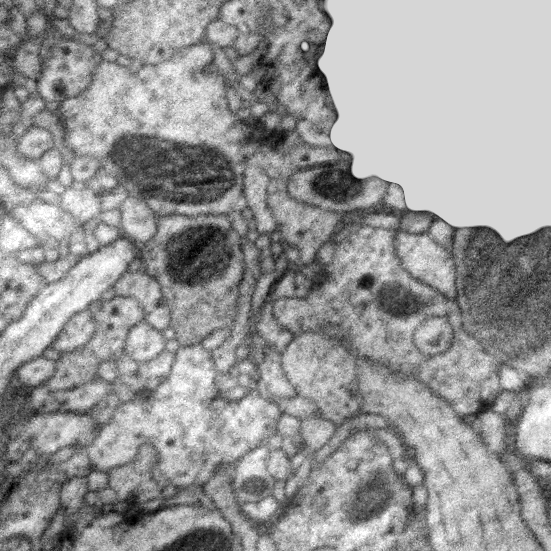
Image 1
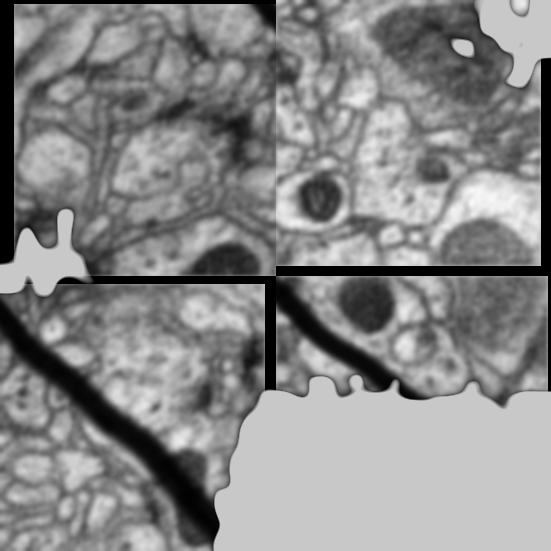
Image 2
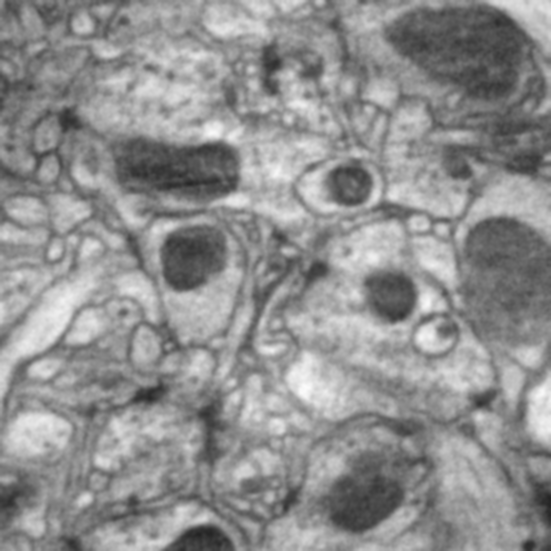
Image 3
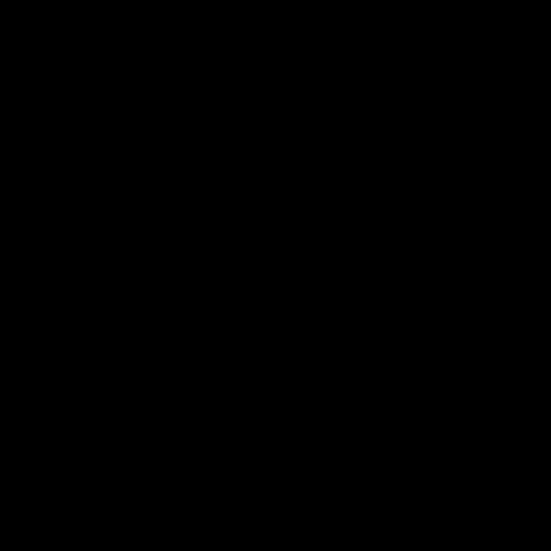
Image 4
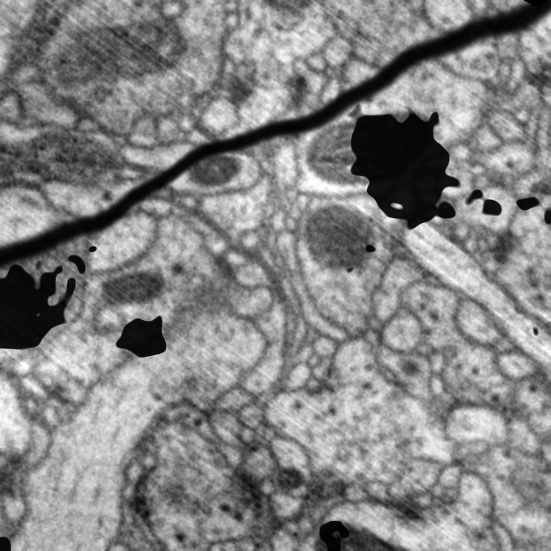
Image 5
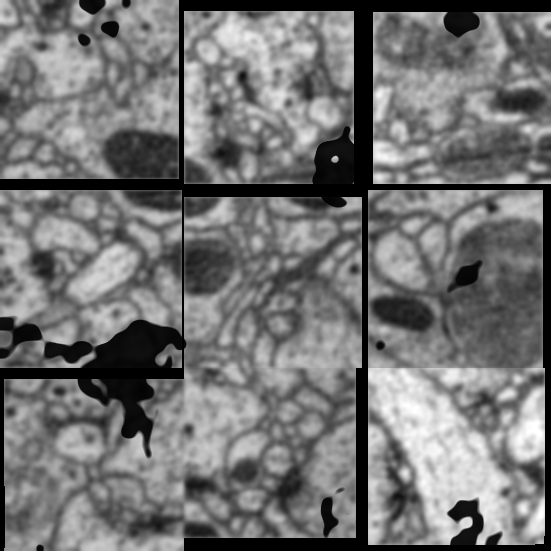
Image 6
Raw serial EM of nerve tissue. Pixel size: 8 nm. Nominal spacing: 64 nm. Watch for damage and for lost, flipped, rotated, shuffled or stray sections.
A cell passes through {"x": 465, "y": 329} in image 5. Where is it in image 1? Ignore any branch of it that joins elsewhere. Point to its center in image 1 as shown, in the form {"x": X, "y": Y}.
{"x": 80, "y": 329}

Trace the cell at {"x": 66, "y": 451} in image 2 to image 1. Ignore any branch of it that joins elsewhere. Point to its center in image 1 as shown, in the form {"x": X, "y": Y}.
{"x": 86, "y": 205}

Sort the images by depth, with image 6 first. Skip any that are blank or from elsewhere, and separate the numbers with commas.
6, 5, 1, 3, 2

